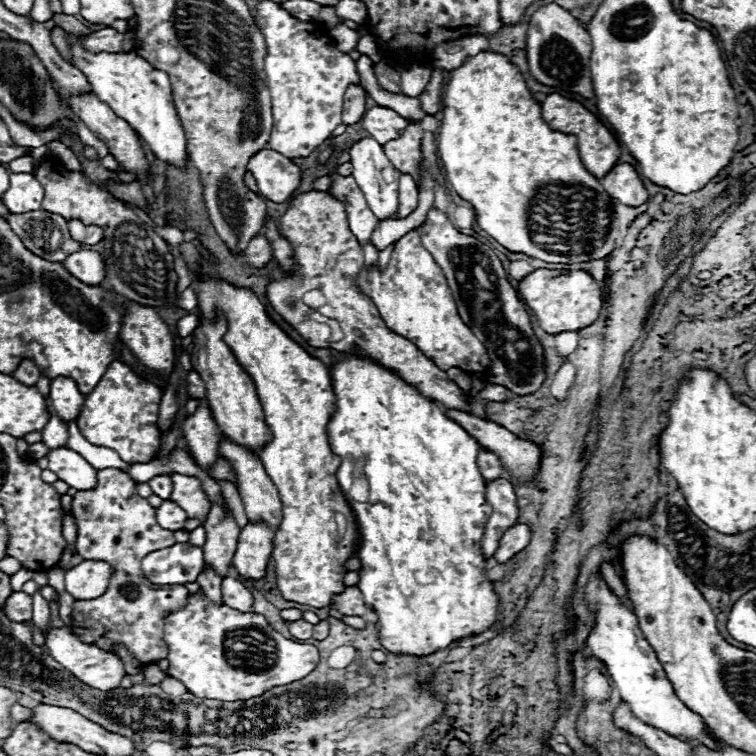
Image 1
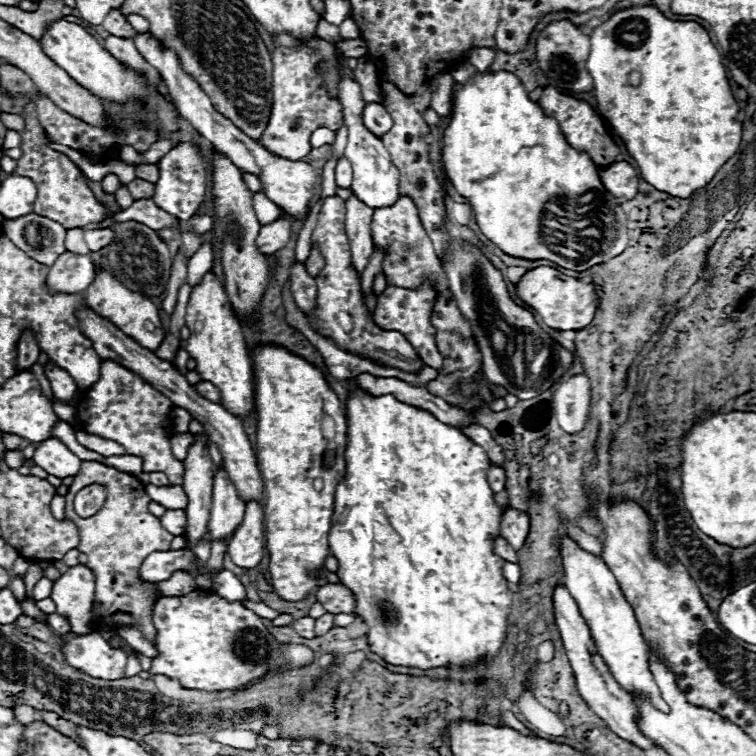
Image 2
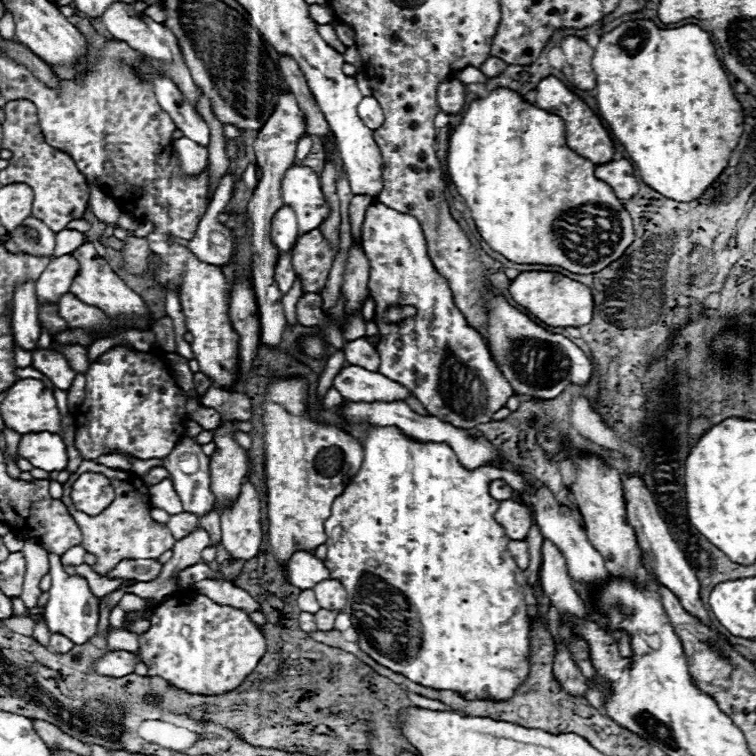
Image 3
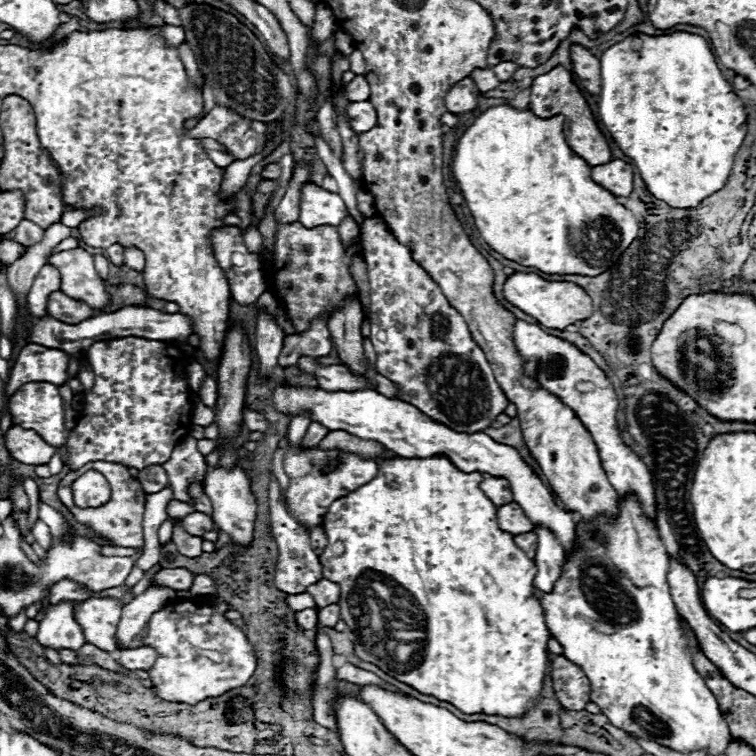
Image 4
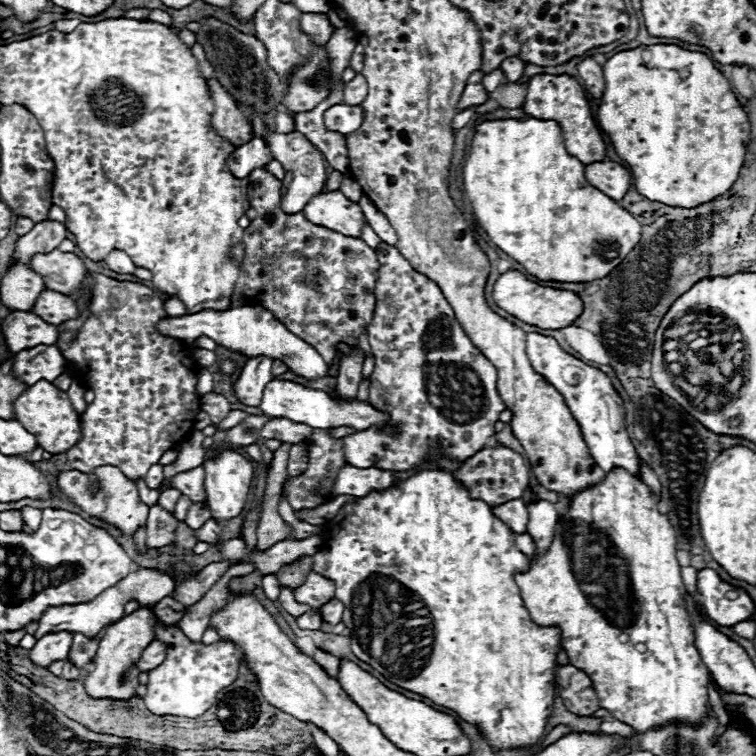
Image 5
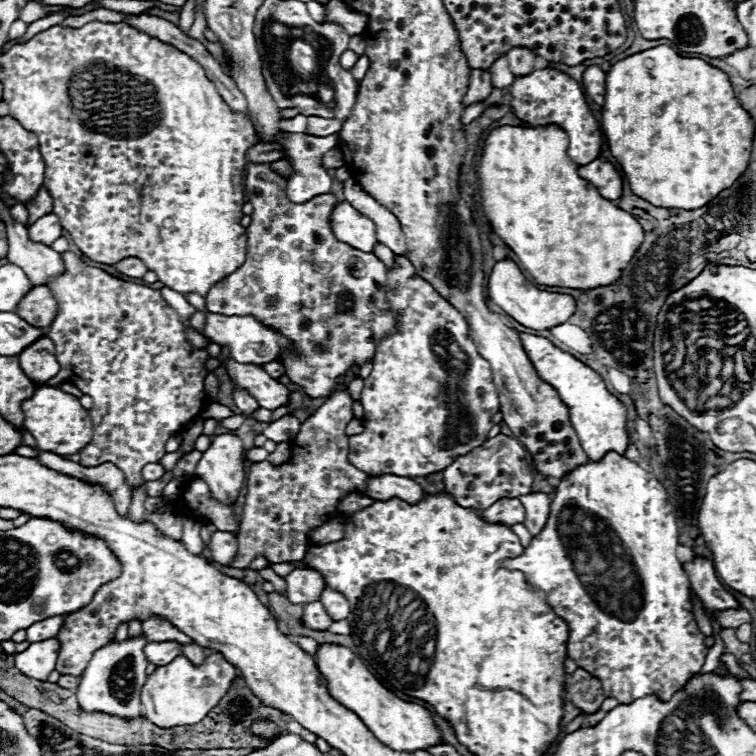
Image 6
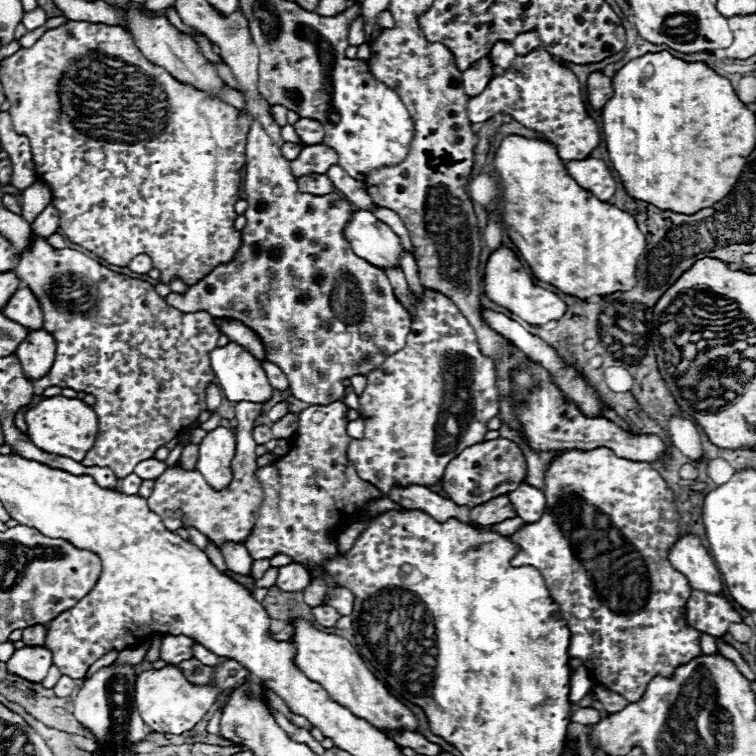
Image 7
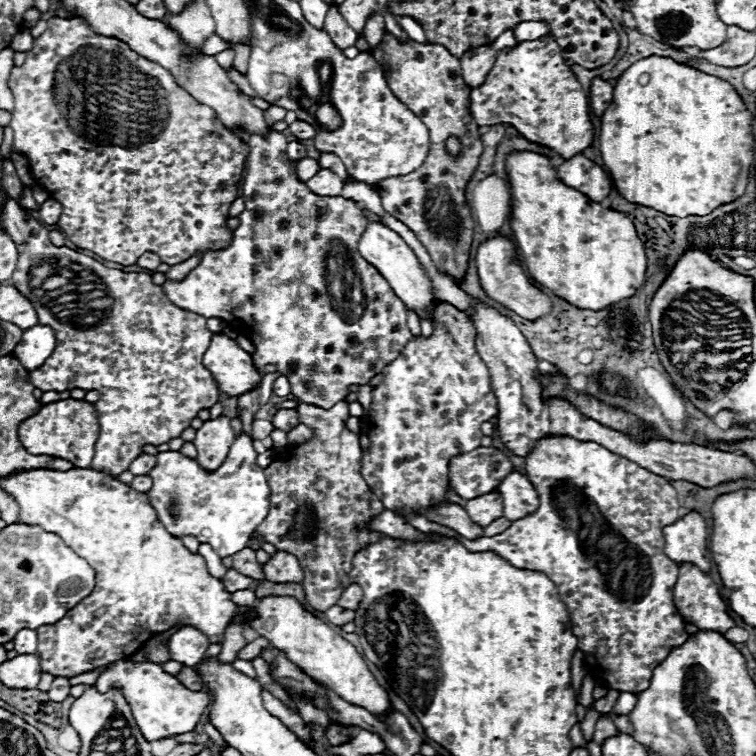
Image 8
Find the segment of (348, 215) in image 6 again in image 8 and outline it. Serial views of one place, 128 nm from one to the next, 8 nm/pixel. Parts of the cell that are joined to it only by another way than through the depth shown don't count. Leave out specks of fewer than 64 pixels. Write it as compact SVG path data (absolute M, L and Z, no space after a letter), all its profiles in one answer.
M368 222L364 234L362 234L362 240L358 242L358 252L360 256L374 264L374 268L378 268L382 272L382 276L390 282L390 288L394 290L394 294L412 310L416 310L416 314L422 318L424 316L424 308L428 308L430 312L434 312L434 306L436 306L436 298L432 296L430 292L430 280L426 278L422 266L418 264L414 252L406 246L406 242L394 232L390 230L388 226L380 224L380 222Z

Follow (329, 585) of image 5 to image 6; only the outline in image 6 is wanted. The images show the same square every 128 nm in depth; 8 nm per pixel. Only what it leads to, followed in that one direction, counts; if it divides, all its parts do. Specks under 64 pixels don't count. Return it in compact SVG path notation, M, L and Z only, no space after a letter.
M296 568L286 580L286 596L292 604L308 604L314 600L320 600L320 594L324 590L324 576L318 570L310 568Z

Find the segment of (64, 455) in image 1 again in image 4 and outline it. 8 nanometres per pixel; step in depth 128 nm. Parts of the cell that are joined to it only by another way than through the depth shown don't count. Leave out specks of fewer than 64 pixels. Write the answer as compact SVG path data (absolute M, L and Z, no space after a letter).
M12 426L8 430L6 448L12 456L16 456L16 460L24 464L32 464L32 466L48 464L50 458L56 454L56 448L46 444L42 436L18 426Z

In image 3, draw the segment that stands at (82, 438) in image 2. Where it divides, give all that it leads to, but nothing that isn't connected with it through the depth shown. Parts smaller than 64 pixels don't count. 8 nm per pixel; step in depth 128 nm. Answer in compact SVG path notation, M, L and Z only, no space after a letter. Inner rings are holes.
M185 437L174 447L170 455L162 460L149 459L146 460L146 462L142 462L142 460L134 460L130 454L124 454L124 452L120 452L120 450L114 450L112 454L120 454L120 456L124 456L126 460L130 460L130 462L132 462L132 470L134 470L138 476L145 475L146 472L153 467L160 466L166 468L166 470L170 472L170 480L174 482L174 488L176 488L176 492L178 492L178 496L180 496L182 506L184 506L186 512L196 514L196 516L204 516L204 514L208 514L208 512L214 508L214 494L212 494L212 488L210 488L210 458L202 452L201 445L196 443L191 437ZM183 454L194 454L194 456L198 456L198 460L200 460L198 472L194 472L194 474L184 474L184 472L178 468L178 462Z

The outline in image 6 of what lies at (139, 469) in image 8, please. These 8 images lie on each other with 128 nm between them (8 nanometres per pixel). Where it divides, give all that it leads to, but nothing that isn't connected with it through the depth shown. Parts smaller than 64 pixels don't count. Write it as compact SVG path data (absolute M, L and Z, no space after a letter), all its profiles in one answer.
M146 464L146 468L142 470L142 478L144 478L146 482L160 480L164 474L166 474L166 470L164 470L162 464Z

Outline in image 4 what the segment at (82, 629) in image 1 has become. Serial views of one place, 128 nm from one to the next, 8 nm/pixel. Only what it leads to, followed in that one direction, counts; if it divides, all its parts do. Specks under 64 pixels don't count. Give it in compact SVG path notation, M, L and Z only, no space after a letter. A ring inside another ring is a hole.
M98 460L98 464L84 464L82 468L78 470L72 470L68 472L60 486L58 486L58 496L62 500L62 504L74 514L74 518L80 522L80 524L86 524L98 538L102 540L108 540L116 546L122 546L122 548L136 548L136 550L142 550L144 548L144 532L142 532L142 516L144 516L144 504L146 504L146 492L142 488L142 484L130 476L130 472L120 466L120 464L102 464L102 460ZM88 470L98 470L102 472L108 482L110 482L110 488L112 488L112 498L100 506L100 508L78 508L72 500L72 482L82 476L84 472Z

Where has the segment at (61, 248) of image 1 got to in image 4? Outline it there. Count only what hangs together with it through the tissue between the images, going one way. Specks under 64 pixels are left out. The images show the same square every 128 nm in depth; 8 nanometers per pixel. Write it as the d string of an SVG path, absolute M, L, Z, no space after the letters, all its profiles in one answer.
M22 220L16 228L16 240L20 244L36 244L38 240L42 240L42 236L44 236L44 230L30 220Z

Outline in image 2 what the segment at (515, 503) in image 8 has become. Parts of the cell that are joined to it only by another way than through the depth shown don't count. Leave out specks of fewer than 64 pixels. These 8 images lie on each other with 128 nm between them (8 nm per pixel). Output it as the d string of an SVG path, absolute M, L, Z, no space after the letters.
M560 584L556 588L556 592L554 592L554 616L556 616L556 626L560 630L560 636L562 636L562 642L564 642L568 660L570 660L570 666L572 666L572 670L576 674L578 692L586 700L586 704L594 710L596 716L600 716L608 724L608 728L614 734L622 736L624 740L630 740L632 744L640 746L642 750L658 748L658 744L654 740L646 738L642 734L642 730L638 728L638 722L636 722L638 710L636 710L632 698L616 684L616 680L612 678L606 662L596 652L596 644L594 644L594 640L590 636L590 628L586 626L580 610L578 610L576 600L570 596L570 592L568 592L568 588L564 584Z

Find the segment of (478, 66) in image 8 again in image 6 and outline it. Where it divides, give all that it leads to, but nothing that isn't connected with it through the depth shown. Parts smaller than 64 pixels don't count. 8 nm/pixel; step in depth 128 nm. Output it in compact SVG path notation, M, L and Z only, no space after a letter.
M472 70L468 92L462 102L464 102L464 106L470 106L474 102L484 102L490 96L490 92L492 92L490 72L488 70Z

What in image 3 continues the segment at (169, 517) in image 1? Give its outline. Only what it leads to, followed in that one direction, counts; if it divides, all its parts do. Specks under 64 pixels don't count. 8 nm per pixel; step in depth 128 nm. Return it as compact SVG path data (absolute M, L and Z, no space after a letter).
M180 512L180 514L170 516L170 520L166 522L166 526L168 526L170 534L172 534L176 540L180 540L180 538L184 538L186 534L190 534L194 528L198 528L198 526L200 526L200 520L198 520L194 514Z

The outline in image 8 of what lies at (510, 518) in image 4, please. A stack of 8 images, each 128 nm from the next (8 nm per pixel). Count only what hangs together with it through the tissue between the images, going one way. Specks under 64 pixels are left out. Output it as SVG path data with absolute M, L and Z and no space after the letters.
M490 492L486 496L478 496L474 500L466 502L466 512L468 516L480 524L480 526L488 526L494 520L504 516L504 506L502 506L502 496L498 492Z

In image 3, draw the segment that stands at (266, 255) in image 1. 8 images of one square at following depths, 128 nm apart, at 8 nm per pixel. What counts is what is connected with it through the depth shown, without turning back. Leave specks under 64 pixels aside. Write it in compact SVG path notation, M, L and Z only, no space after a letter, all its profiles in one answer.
M282 206L270 224L270 240L278 250L288 250L296 240L296 214L290 206Z

